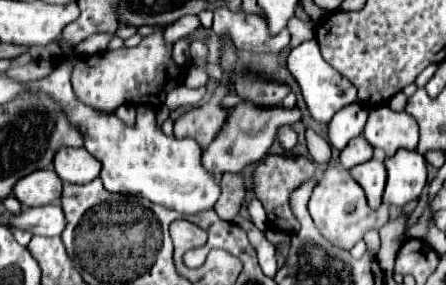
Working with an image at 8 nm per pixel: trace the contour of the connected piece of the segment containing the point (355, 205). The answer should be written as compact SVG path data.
M326 167L322 173L322 179L318 181L308 211L318 227L318 231L336 247L340 249L352 249L368 229L380 229L388 221L388 205L382 205L378 211L372 211L366 203L366 195L362 187L352 179L352 175L342 167Z

